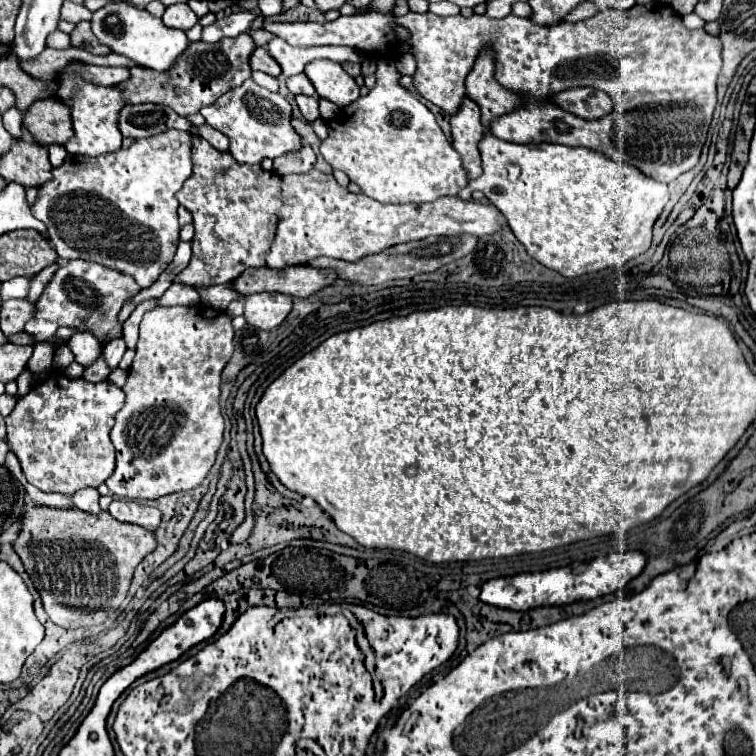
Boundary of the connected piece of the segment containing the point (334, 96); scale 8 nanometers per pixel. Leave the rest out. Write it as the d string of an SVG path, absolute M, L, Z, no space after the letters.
M311 61L305 69L305 75L311 79L319 97L329 99L339 107L345 107L359 97L359 87L355 79L345 73L345 69L335 61Z

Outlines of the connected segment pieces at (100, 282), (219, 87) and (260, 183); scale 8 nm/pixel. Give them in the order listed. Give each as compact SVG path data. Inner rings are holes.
M83 259L65 261L59 265L59 273L51 277L51 285L43 289L43 297L37 301L37 315L25 325L25 331L35 335L37 341L53 341L59 327L77 327L81 331L91 331L99 341L109 341L121 335L117 313L137 291L139 285L129 275Z
M241 33L237 37L225 37L217 43L205 43L205 41L191 41L187 45L187 53L167 73L157 73L153 69L143 67L129 67L131 77L117 87L123 93L123 99L131 103L159 103L171 107L177 115L191 115L199 113L201 107L213 105L223 93L231 91L233 87L239 87L245 79L251 77L249 67L249 55L253 53L255 43L247 33Z
M191 135L191 141L193 141L191 151L193 173L177 193L177 201L193 215L195 227L195 237L191 243L193 255L189 265L175 277L173 283L183 283L191 287L229 283L235 277L239 277L245 269L265 265L265 257L275 237L277 213L281 205L281 175L277 175L275 171L265 171L261 169L261 165L235 165L227 151L217 151L199 135Z

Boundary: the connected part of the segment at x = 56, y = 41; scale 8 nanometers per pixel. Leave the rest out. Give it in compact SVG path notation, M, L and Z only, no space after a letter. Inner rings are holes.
M55 31L47 37L47 47L53 47L53 49L69 49L71 43L69 43L69 35L61 33L61 31Z

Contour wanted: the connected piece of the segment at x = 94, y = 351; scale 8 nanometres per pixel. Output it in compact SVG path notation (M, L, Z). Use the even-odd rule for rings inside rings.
M75 333L67 341L67 347L73 351L75 361L83 367L89 367L99 357L99 341L95 341L89 333Z

